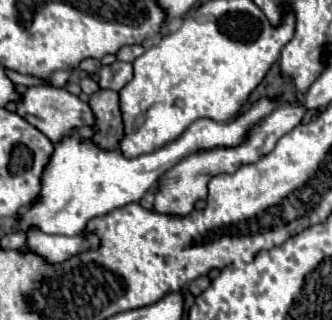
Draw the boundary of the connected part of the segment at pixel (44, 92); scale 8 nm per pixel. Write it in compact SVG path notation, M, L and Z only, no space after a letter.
M28 87L26 93L22 95L22 99L18 101L16 113L20 117L24 117L26 121L30 121L30 125L40 129L52 143L60 141L60 137L64 137L64 133L70 135L74 127L96 123L96 117L88 103L80 101L76 95L68 93L66 89L58 89L58 87Z

